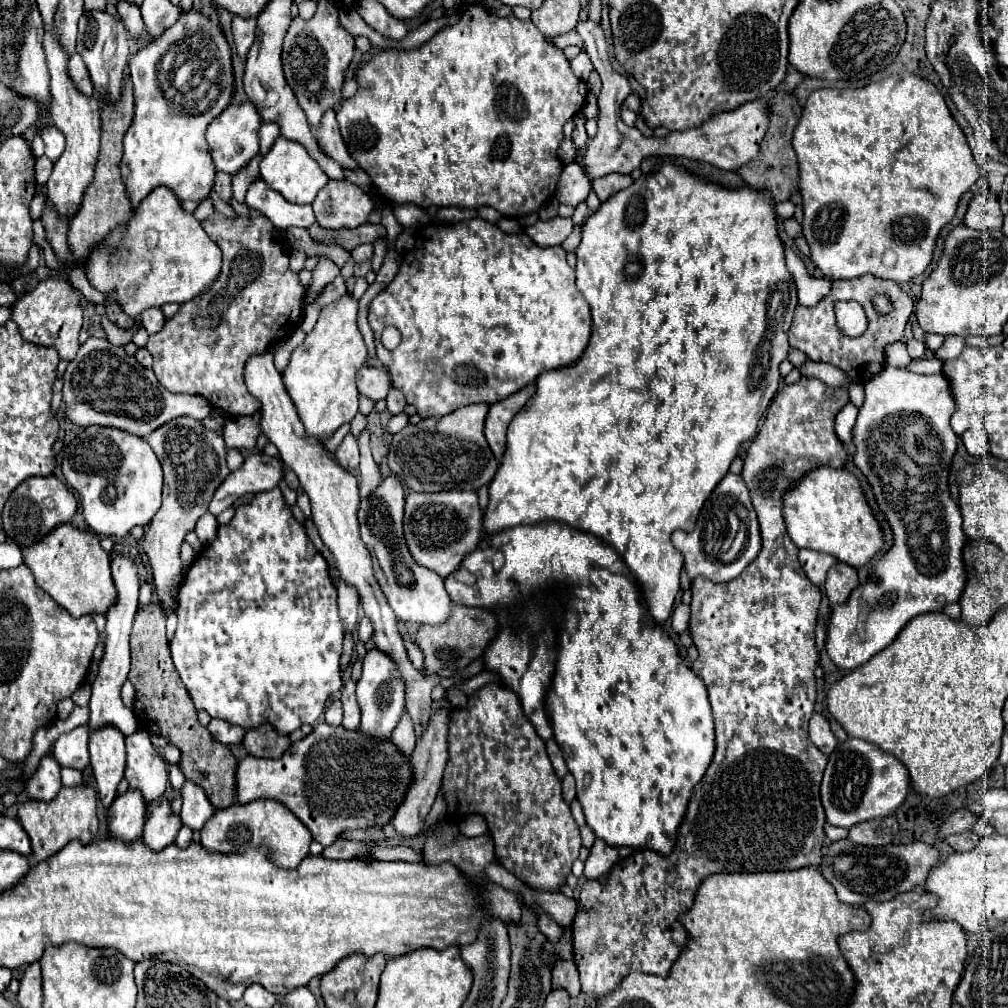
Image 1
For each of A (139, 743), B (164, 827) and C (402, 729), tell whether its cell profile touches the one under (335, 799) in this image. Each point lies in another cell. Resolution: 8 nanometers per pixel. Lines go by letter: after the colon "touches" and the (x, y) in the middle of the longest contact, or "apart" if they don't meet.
A: apart
B: apart
C: touches (398, 748)

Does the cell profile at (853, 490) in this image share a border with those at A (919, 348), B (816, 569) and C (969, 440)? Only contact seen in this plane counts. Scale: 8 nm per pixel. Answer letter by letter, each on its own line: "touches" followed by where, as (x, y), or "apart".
A: apart
B: touches (820, 551)
C: apart

